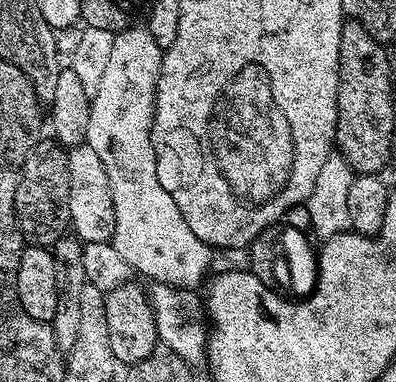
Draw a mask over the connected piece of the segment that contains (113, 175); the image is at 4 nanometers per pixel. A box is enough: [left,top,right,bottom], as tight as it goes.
[85,27,213,290]

